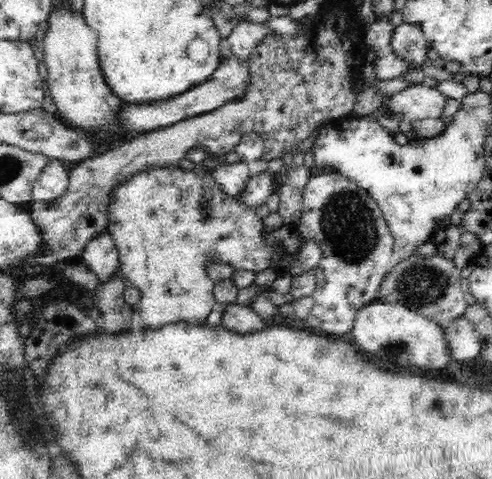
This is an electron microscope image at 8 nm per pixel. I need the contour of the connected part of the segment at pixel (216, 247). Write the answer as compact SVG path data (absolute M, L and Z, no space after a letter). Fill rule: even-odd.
M179 165L152 167L122 178L109 195L108 218L107 231L119 251L122 276L142 294L136 315L144 330L154 331L176 323L208 326L206 318L217 304L213 294L215 284L207 275L211 259L254 273L276 269L283 263L284 248L280 248L279 241L266 236L267 228L254 207L224 193L211 171L202 165L192 170Z

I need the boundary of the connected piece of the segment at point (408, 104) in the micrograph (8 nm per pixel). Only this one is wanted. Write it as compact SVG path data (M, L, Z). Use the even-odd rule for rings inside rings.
M411 84L410 88L390 95L382 110L396 111L412 119L424 120L426 117L440 118L448 98L435 86Z

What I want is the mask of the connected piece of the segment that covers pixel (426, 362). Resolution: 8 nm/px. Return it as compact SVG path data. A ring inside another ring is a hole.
M375 300L358 309L350 336L358 348L374 354L373 362L378 368L390 372L412 372L412 368L440 370L452 360L448 343L444 339L444 328L399 303Z

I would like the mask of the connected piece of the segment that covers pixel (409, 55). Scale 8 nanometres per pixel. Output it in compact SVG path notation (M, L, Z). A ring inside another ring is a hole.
M403 22L396 26L392 32L390 45L396 56L420 67L424 62L430 61L428 51L430 43L424 39L420 25Z

